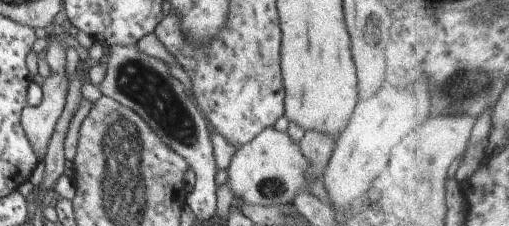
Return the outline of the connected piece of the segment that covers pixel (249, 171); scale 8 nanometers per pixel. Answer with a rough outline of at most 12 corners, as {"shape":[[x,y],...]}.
{"shape":[[273,126],[225,170],[240,203],[289,205],[309,193],[309,160]]}

